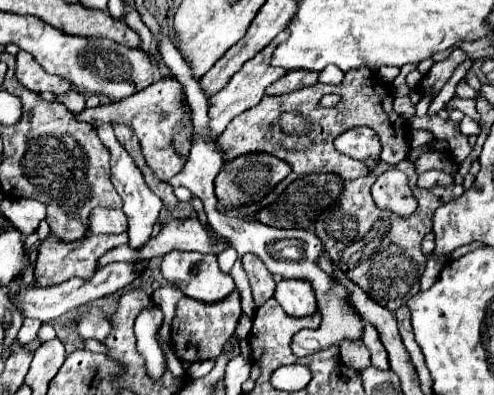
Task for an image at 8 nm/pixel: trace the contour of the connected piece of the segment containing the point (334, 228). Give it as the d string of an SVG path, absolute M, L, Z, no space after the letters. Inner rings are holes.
M361 126L361 128L351 128L343 132L341 136L335 138L335 148L339 152L353 157L357 160L366 160L369 157L378 159L378 163L372 173L367 178L357 178L357 180L347 180L343 188L343 200L327 212L319 216L315 222L315 234L321 238L325 252L331 256L333 264L359 288L363 288L375 302L385 306L387 310L395 312L401 304L405 304L411 296L419 292L419 278L425 270L427 256L421 252L421 240L423 240L423 230L421 226L431 226L433 214L439 206L447 204L449 200L455 200L463 194L463 186L451 184L449 188L435 188L435 190L419 190L415 186L417 174L411 162L403 160L396 165L390 165L380 160L381 144L371 128ZM397 168L407 174L409 178L409 188L413 196L417 198L419 206L409 218L399 218L391 212L377 210L371 194L369 194L369 184L373 185L377 176L387 170Z

